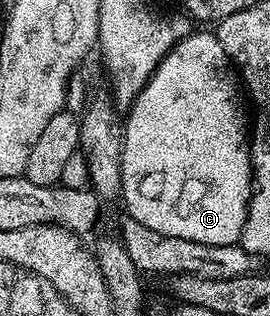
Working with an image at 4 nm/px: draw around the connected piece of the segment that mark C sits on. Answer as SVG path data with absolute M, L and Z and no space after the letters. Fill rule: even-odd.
M191 32L182 42L175 44L167 56L157 65L157 70L147 80L144 88L137 93L137 99L129 107L123 118L123 137L121 140L121 196L125 202L124 213L128 217L139 220L146 228L155 232L163 232L163 236L179 236L179 240L195 240L195 244L219 244L235 246L240 243L243 224L247 220L249 201L253 195L253 165L249 155L251 141L251 118L245 115L245 102L241 99L243 86L235 73L227 52L223 52L223 44L219 44L216 33L197 34Z

